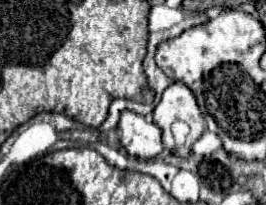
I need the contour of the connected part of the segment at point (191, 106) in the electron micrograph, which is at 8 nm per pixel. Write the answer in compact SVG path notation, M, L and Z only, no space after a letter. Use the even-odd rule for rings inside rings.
M174 81L170 87L166 87L160 103L154 109L154 123L162 129L164 147L168 147L172 153L178 153L182 157L190 153L192 143L206 129L204 117L196 103L196 95L182 81ZM176 121L188 125L188 135L182 143L174 141L174 137L172 137L172 125Z

